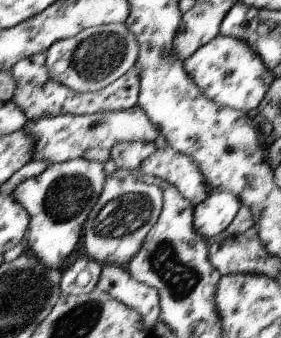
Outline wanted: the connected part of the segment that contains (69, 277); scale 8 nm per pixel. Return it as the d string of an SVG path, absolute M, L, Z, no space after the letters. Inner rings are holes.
M82 256L63 272L60 288L61 294L80 295L92 292L97 282L103 265L94 258Z

